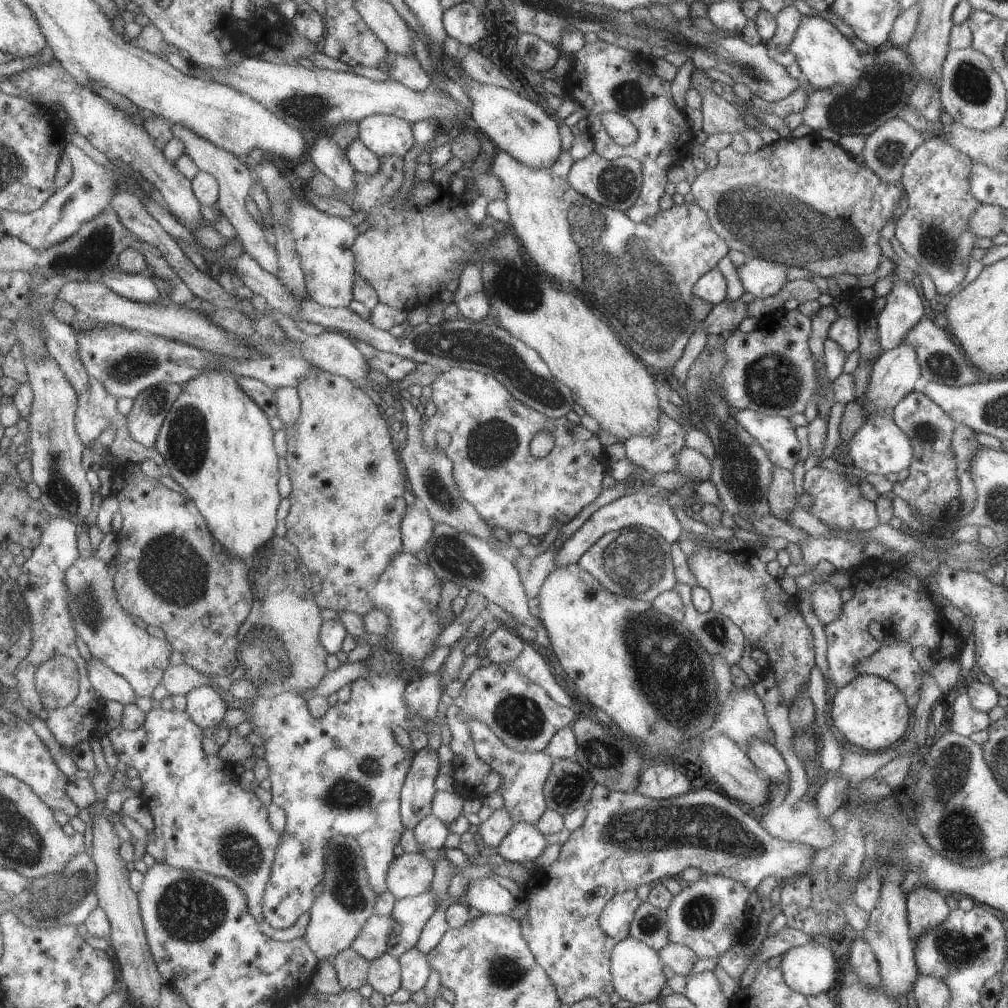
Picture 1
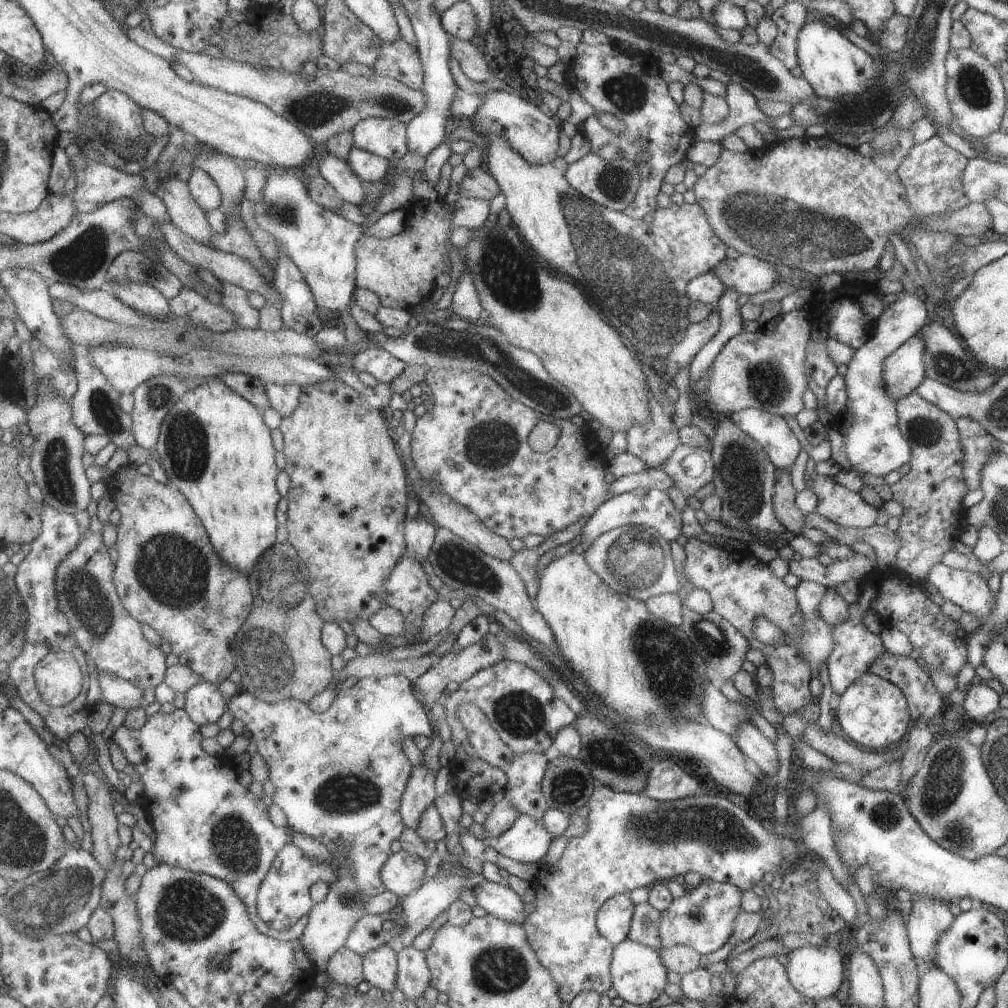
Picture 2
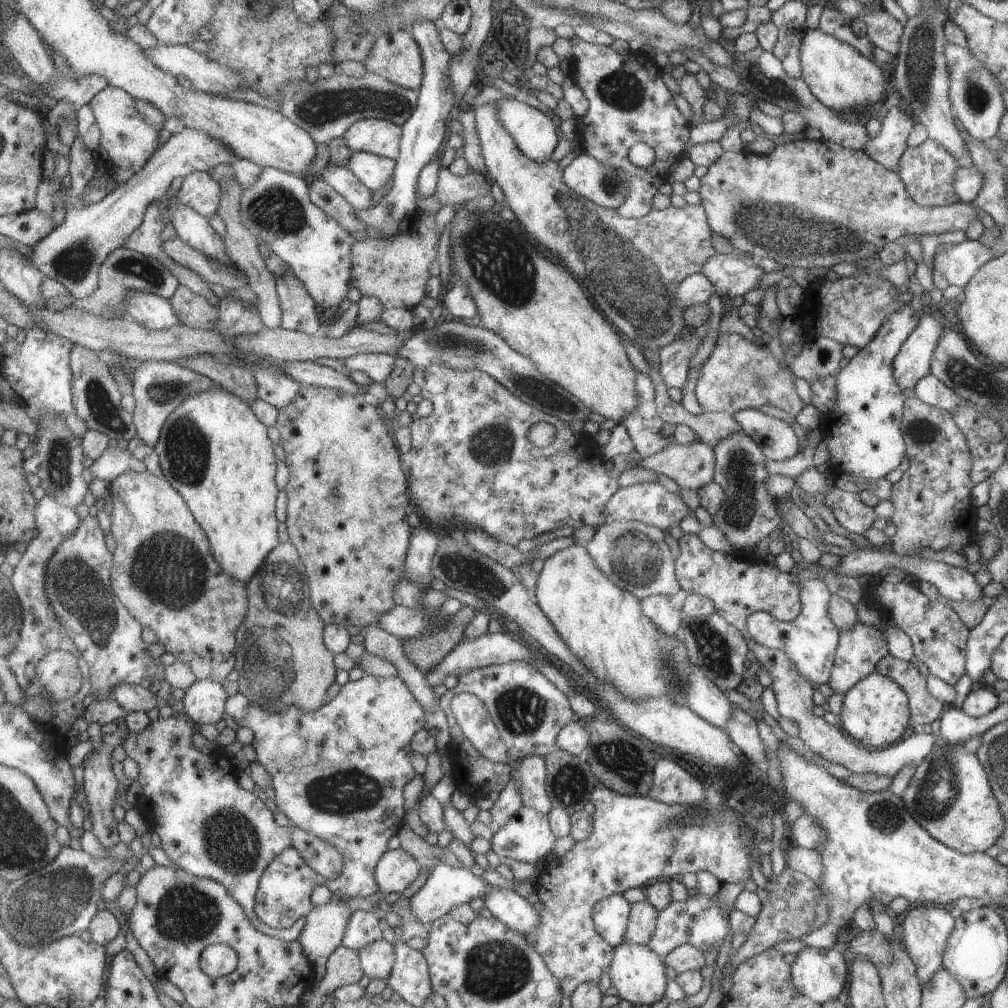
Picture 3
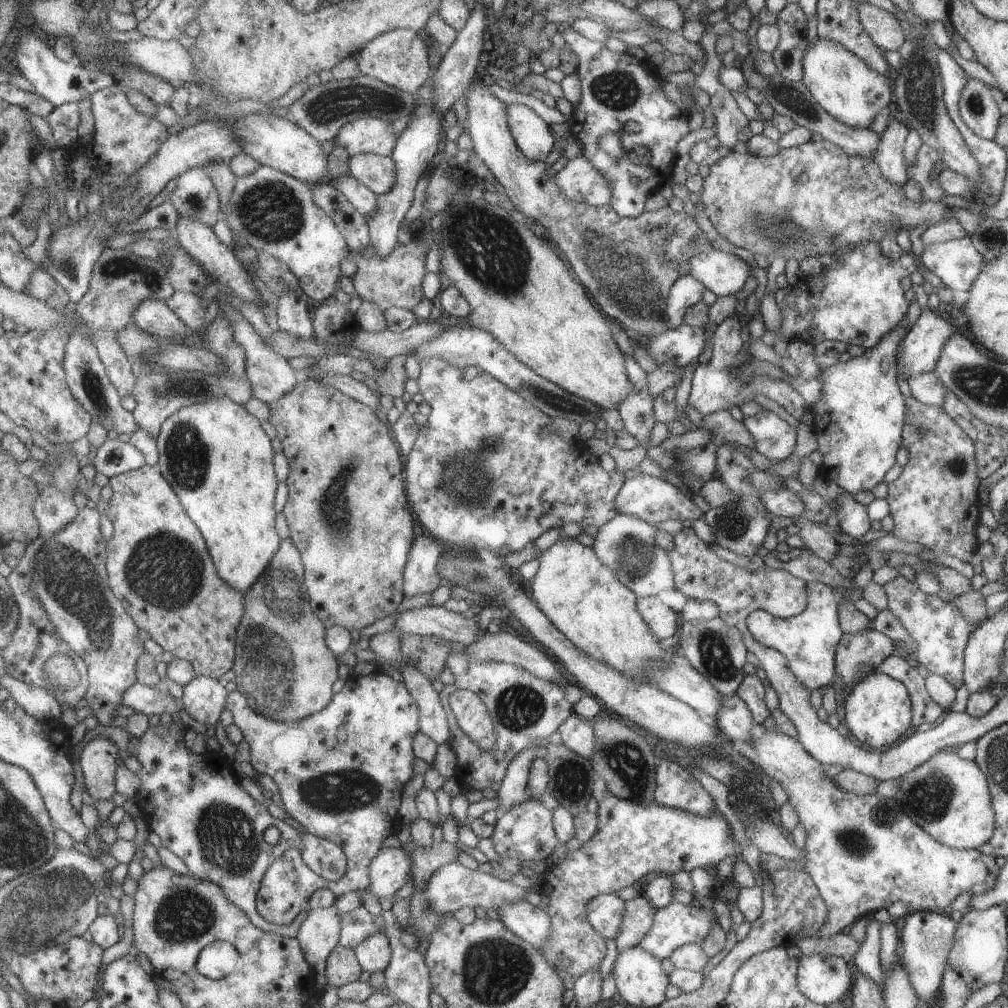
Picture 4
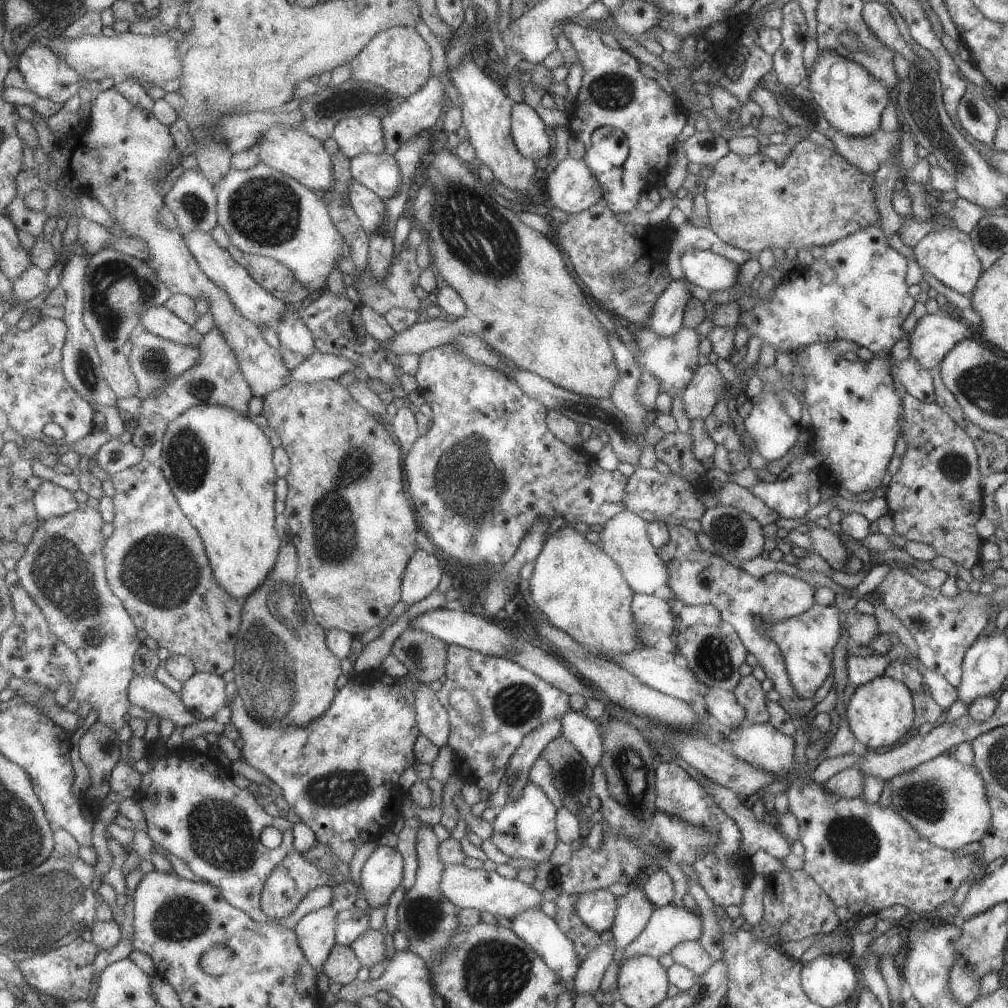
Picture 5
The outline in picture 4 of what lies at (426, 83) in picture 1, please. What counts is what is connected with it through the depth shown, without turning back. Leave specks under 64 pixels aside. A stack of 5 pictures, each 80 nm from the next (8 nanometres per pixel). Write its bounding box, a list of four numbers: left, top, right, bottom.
[356,29,433,95]

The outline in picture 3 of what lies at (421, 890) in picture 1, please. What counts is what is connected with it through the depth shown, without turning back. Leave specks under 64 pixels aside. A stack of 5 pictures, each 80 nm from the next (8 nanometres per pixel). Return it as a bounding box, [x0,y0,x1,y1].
[376,846,421,892]

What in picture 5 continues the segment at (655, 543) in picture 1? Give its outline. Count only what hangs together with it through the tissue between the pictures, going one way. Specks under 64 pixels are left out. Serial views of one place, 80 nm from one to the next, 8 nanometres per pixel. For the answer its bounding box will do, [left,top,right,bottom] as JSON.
[598,510,668,595]

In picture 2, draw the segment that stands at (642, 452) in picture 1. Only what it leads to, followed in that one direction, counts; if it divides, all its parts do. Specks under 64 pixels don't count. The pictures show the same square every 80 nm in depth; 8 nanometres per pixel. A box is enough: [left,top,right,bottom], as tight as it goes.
[625,393,680,469]

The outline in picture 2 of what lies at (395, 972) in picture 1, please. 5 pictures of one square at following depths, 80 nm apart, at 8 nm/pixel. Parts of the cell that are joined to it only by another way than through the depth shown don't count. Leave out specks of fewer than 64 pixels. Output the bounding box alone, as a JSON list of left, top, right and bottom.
[364,943,398,992]

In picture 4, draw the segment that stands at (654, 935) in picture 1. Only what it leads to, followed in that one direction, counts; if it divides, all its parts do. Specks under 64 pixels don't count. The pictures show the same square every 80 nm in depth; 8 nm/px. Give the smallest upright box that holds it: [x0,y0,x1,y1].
[616,897,656,953]

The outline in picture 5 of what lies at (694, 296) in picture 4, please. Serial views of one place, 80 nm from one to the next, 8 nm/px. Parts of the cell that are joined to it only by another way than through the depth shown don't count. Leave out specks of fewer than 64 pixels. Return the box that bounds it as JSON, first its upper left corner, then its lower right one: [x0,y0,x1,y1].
[645,279,693,335]

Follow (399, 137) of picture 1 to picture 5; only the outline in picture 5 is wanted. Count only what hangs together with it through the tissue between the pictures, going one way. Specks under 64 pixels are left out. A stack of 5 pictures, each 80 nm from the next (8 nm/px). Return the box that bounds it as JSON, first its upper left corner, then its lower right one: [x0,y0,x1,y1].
[333,115,386,158]

